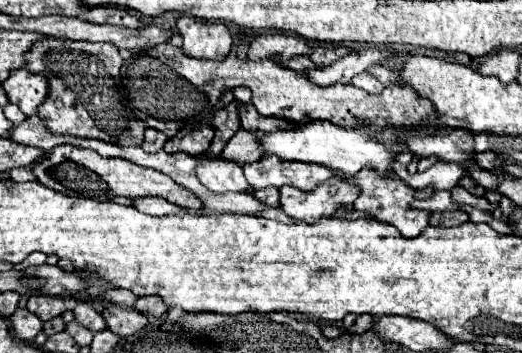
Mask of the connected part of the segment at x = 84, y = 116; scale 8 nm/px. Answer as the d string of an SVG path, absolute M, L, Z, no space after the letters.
M45 37L43 41L35 43L31 53L27 57L27 69L29 71L43 71L47 73L49 79L49 97L47 101L39 107L39 117L45 121L49 131L53 133L63 133L63 135L77 135L77 137L91 137L91 139L101 139L109 143L119 143L119 145L141 145L143 143L143 131L145 123L133 117L133 111L127 103L127 91L121 85L119 69L123 65L123 59L115 45L111 43L89 43L89 41L71 41L71 39L55 39L55 37Z

